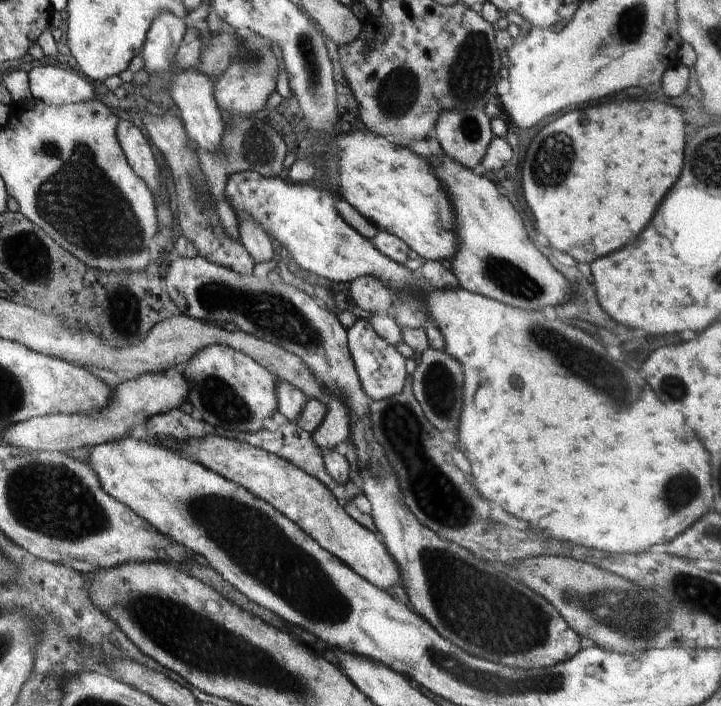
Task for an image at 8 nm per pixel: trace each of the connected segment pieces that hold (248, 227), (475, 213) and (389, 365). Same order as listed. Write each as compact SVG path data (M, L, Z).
M244 218L239 220L238 230L242 246L246 247L256 264L272 261L274 258L272 240L260 230L258 222L254 222L252 218Z
M425 147L417 148L417 150L430 162L436 178L442 182L452 202L454 218L456 218L456 232L458 232L460 242L458 242L458 252L449 262L449 267L460 282L460 287L522 310L542 311L545 306L560 306L566 300L570 300L573 284L566 280L564 274L558 272L550 264L550 260L534 246L534 242L528 238L522 218L508 201L508 197L501 194L496 185L481 174L481 170L468 170L466 166L458 164L456 160L448 158L444 153L442 156L432 156Z
M366 315L358 318L350 328L346 329L346 334L348 350L354 361L361 387L370 400L380 402L380 400L400 394L405 387L407 372L405 358L397 351L397 348L390 346L382 340L381 336L378 336Z

